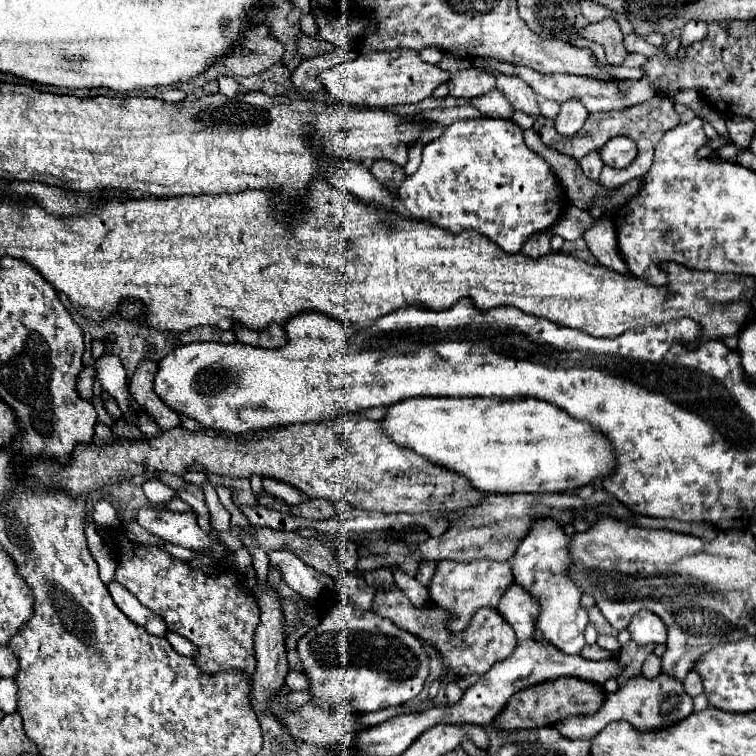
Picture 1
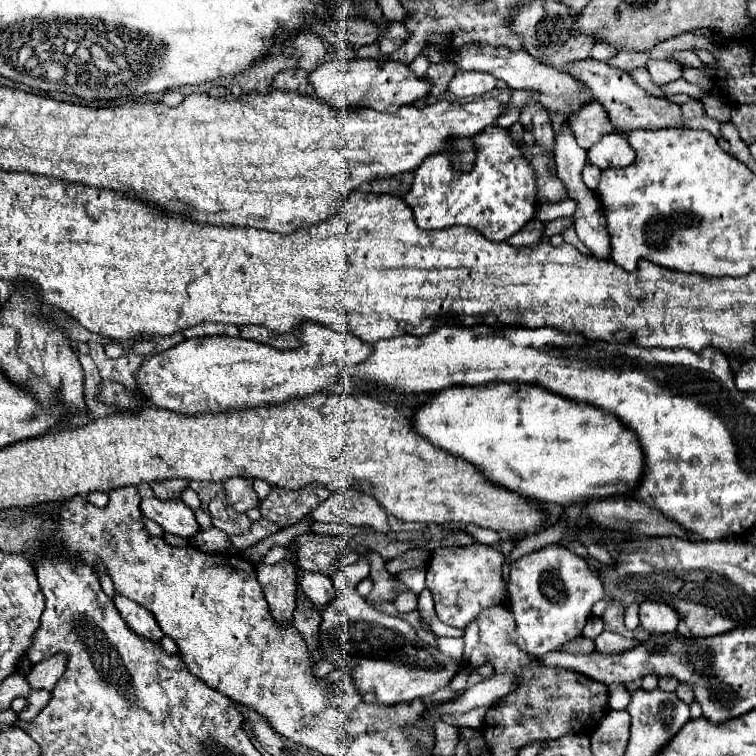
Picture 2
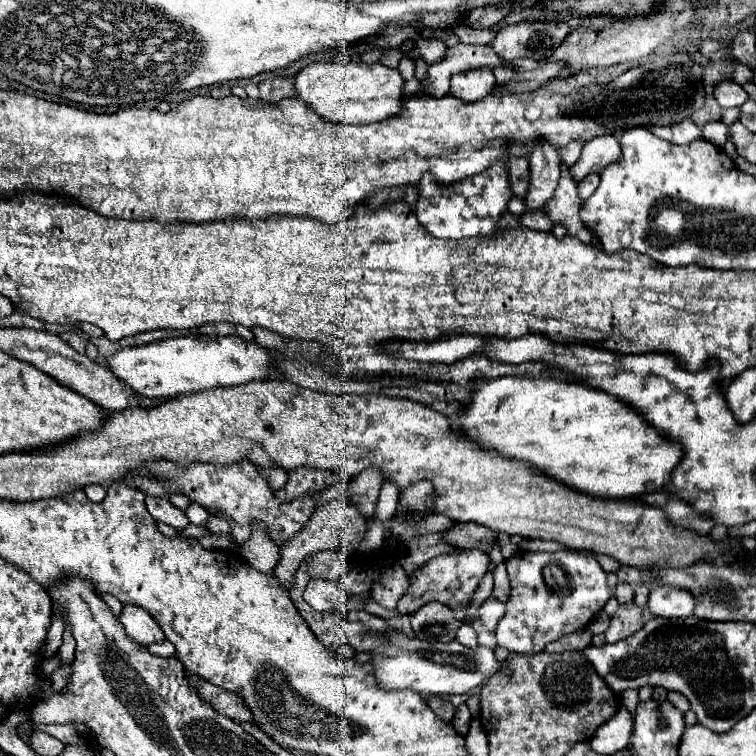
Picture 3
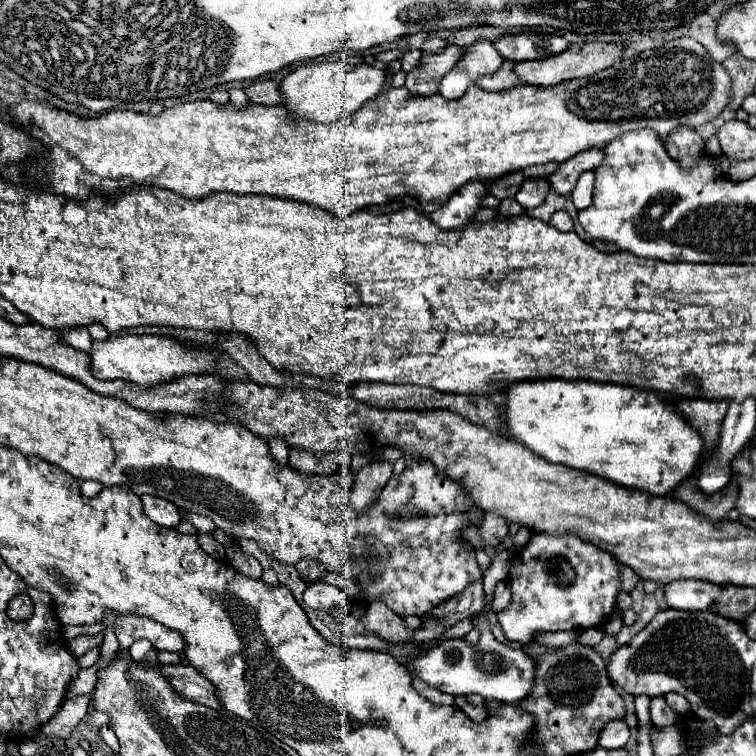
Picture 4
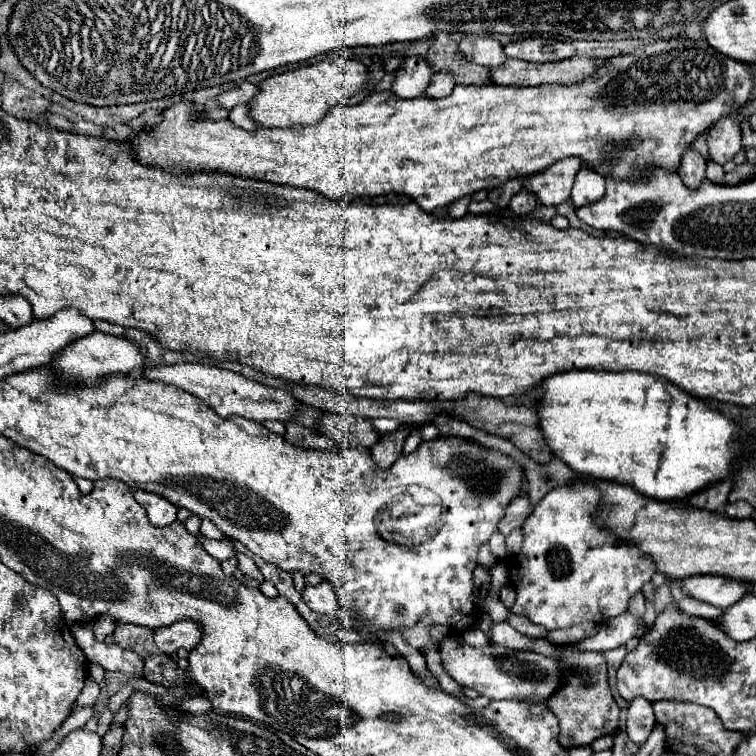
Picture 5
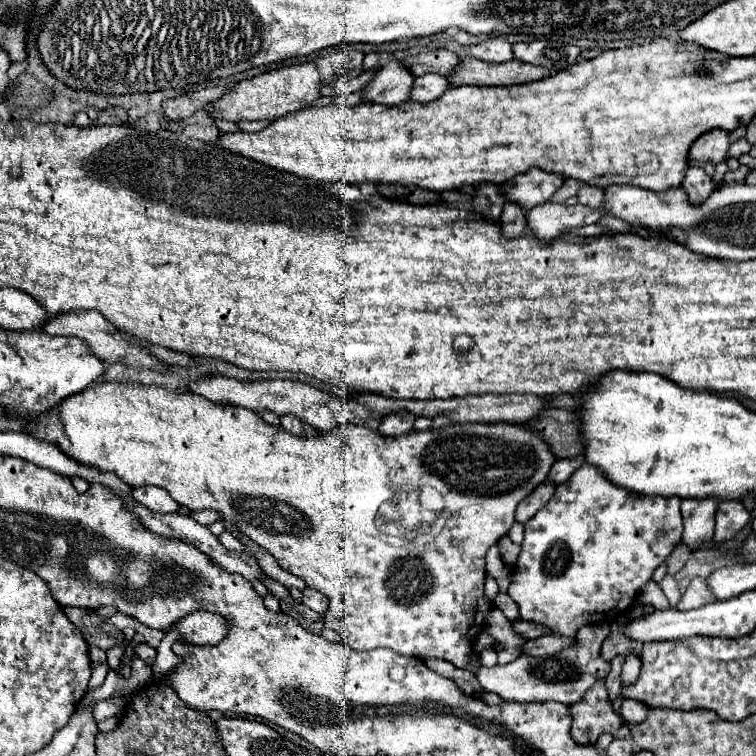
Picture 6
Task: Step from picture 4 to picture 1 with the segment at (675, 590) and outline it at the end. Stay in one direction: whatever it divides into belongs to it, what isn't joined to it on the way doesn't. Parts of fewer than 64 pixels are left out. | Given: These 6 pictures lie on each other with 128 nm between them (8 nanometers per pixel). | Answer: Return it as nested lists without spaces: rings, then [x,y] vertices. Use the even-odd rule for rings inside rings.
[[[638,612],[630,626],[630,636],[636,644],[664,644],[666,642],[666,628],[660,618],[656,618],[652,612]]]

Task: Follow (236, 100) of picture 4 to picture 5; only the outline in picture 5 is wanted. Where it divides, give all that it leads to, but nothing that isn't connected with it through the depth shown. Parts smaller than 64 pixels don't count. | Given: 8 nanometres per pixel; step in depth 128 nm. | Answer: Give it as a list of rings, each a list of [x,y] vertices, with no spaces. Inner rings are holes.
[[[234,106],[234,108],[230,110],[230,120],[232,120],[236,126],[244,128],[244,130],[254,130],[254,128],[256,128],[256,124],[254,124],[254,120],[252,120],[252,116],[250,116],[250,106]]]

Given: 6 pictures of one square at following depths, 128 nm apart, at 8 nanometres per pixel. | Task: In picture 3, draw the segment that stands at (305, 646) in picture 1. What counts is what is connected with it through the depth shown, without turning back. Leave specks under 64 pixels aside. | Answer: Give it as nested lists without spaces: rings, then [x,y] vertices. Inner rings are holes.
[[[350,610],[342,622],[342,628],[346,634],[346,644],[350,644],[356,652],[372,654],[372,676],[376,686],[386,692],[412,690],[422,696],[464,694],[504,666],[504,662],[494,658],[492,648],[478,646],[470,650],[456,640],[448,644],[432,644],[418,638],[408,638],[404,632],[394,630],[388,620],[368,614],[366,610]]]

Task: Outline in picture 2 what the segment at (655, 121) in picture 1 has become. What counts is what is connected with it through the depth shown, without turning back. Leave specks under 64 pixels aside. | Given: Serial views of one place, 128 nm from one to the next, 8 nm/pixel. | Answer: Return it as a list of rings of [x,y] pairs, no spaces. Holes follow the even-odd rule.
[[[596,100],[582,106],[574,114],[572,130],[576,132],[576,142],[584,150],[588,150],[592,144],[596,144],[596,140],[604,138],[606,134],[616,134],[616,128],[610,122],[608,112],[604,112],[604,106]]]

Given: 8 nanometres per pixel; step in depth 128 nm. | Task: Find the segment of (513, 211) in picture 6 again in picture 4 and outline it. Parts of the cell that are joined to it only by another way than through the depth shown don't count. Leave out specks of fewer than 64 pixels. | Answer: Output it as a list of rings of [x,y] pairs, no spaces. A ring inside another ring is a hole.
[[[532,178],[522,184],[520,192],[516,194],[516,200],[522,208],[530,210],[542,206],[548,194],[550,194],[550,182],[546,178]]]

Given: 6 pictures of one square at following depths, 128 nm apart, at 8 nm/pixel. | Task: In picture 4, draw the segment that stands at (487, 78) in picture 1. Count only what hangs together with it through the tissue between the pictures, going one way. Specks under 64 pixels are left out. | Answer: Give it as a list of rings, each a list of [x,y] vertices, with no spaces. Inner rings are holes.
[[[478,40],[468,48],[464,58],[442,78],[438,92],[448,100],[458,100],[482,76],[494,74],[504,58],[492,48],[492,42]]]

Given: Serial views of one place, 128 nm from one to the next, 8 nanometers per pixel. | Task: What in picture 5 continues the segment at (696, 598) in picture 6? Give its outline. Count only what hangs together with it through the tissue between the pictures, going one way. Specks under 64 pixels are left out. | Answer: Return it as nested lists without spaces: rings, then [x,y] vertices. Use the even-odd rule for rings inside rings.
[[[688,596],[682,598],[678,606],[680,606],[680,610],[686,612],[686,614],[702,616],[702,618],[708,618],[708,620],[718,620],[718,618],[722,616],[722,608],[716,608],[716,606],[698,602],[698,600],[688,600]]]

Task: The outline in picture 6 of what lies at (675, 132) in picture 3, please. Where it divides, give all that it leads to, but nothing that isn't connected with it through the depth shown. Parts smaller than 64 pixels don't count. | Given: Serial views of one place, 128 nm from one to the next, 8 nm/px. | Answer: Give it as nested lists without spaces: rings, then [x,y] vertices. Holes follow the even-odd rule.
[[[690,166],[688,172],[686,172],[686,178],[682,182],[682,188],[688,192],[688,196],[690,196],[690,200],[694,204],[700,204],[700,202],[704,202],[712,194],[712,190],[716,186],[712,184],[712,178],[706,176],[706,172],[702,168]]]

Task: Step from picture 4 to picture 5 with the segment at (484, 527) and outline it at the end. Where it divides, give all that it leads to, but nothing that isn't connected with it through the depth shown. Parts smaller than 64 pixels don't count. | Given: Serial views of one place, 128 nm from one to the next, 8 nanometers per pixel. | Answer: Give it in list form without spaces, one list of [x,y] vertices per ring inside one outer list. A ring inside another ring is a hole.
[[[516,496],[508,506],[506,506],[506,514],[504,518],[498,522],[498,530],[508,536],[514,528],[520,528],[524,524],[524,520],[528,518],[528,514],[532,512],[530,504],[528,504],[528,496]]]

